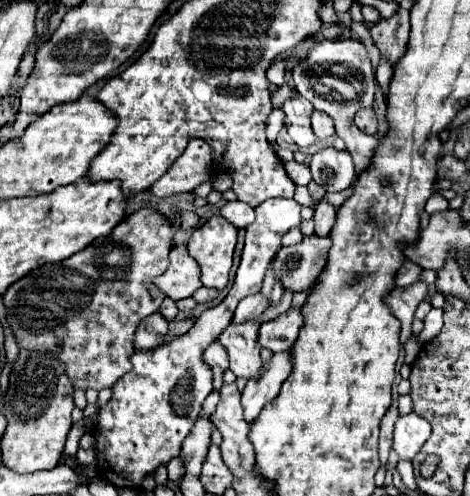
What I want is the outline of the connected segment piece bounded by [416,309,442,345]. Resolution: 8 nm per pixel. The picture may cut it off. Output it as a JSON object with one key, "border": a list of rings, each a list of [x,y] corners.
{"border":[[[432,309],[426,319],[424,319],[424,329],[422,333],[416,337],[418,345],[426,345],[428,341],[432,341],[442,329],[442,309]]]}

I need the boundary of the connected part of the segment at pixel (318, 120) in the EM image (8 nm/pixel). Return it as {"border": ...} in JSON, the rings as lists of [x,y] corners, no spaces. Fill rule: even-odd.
{"border":[[[314,111],[312,113],[312,129],[314,129],[318,139],[328,139],[328,137],[336,135],[334,121],[330,119],[330,115],[326,115],[322,111]]]}

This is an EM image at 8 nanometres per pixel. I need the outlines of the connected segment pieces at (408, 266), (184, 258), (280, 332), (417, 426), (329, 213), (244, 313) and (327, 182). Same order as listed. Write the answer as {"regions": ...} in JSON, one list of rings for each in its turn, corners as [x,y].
{"regions":[[[[406,261],[406,263],[400,267],[398,275],[396,275],[396,285],[398,285],[398,287],[406,287],[406,285],[410,285],[410,283],[420,281],[422,271],[424,271],[424,269],[422,269],[422,267],[418,267],[416,263]]],[[[186,245],[172,247],[170,267],[166,269],[166,273],[162,273],[162,275],[158,275],[158,279],[154,279],[154,285],[158,285],[158,289],[174,301],[190,297],[196,289],[202,287],[200,269],[198,269],[196,261],[188,255]]],[[[300,307],[290,309],[286,313],[278,315],[278,319],[272,319],[272,321],[266,321],[266,323],[260,325],[258,343],[264,349],[270,349],[272,353],[286,351],[296,341],[300,325],[302,325]]],[[[416,413],[402,415],[394,425],[394,451],[400,459],[414,459],[430,437],[430,423]]],[[[322,201],[318,207],[316,207],[316,213],[314,213],[314,223],[316,223],[316,235],[320,237],[328,237],[332,225],[334,225],[334,219],[336,219],[336,209]]],[[[256,293],[256,295],[250,295],[246,299],[242,299],[242,303],[238,303],[236,311],[234,311],[234,319],[232,323],[246,323],[246,321],[258,321],[262,317],[262,313],[266,311],[268,307],[268,301]]],[[[320,149],[312,155],[308,165],[312,171],[312,179],[326,191],[344,191],[356,179],[354,159],[350,159],[350,153],[346,149]]]]}

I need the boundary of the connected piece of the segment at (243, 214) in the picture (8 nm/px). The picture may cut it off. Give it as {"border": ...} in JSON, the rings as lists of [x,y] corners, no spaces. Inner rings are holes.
{"border":[[[230,201],[222,207],[220,215],[224,219],[228,219],[234,227],[242,229],[242,227],[248,227],[250,223],[254,223],[254,209],[242,201]]]}

